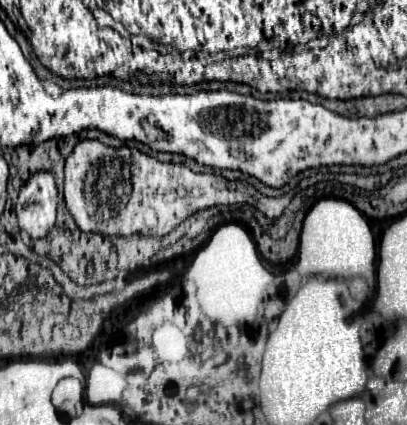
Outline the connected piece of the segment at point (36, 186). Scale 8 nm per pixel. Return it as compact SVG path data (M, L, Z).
M36 172L22 186L16 216L20 230L28 238L44 238L54 222L58 212L58 188L54 176L48 172Z

